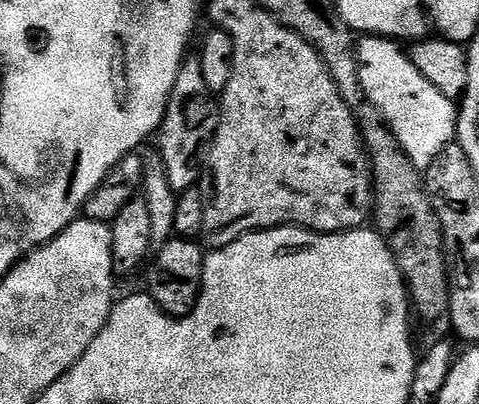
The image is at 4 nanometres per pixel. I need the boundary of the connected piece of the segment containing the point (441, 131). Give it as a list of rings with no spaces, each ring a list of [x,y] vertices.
[[[364,37],[357,42],[356,60],[360,63],[360,80],[369,103],[380,108],[380,114],[400,142],[408,160],[418,169],[427,169],[456,139],[458,107],[447,99],[412,64],[407,54],[400,52],[401,44],[383,37]]]

